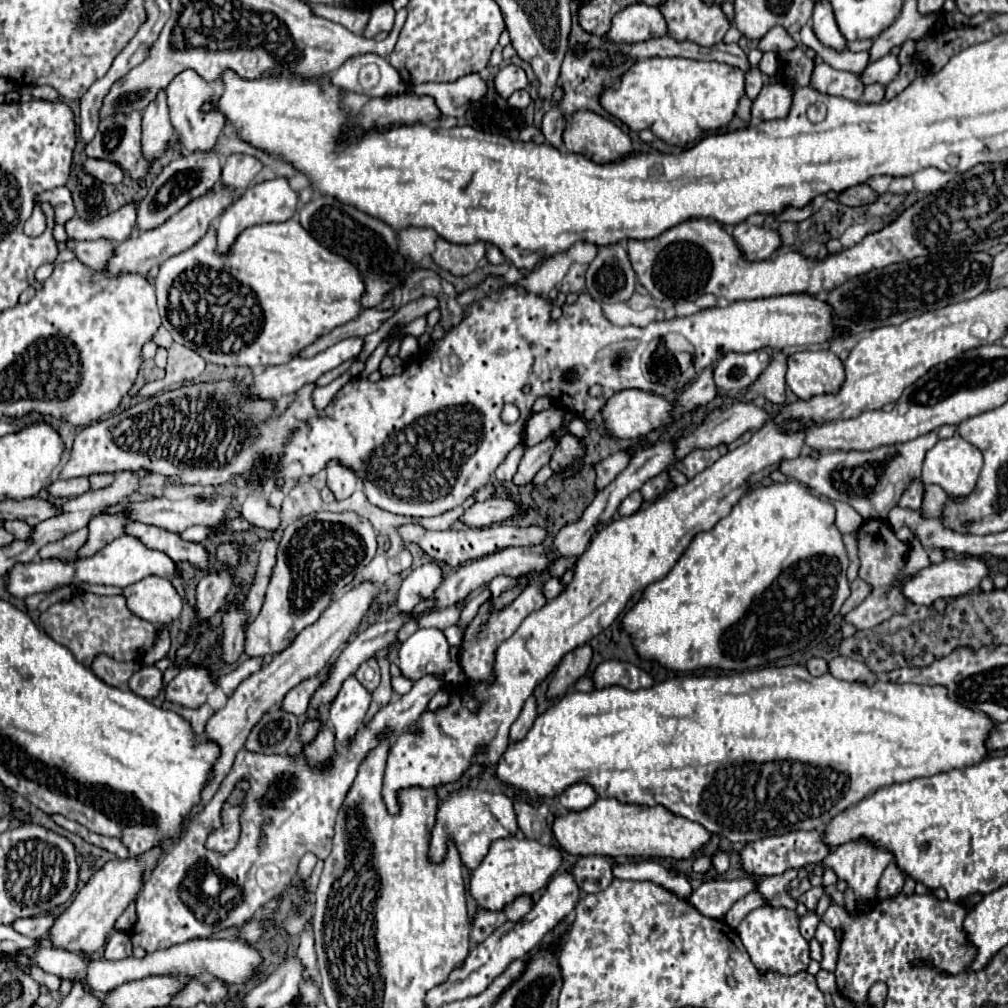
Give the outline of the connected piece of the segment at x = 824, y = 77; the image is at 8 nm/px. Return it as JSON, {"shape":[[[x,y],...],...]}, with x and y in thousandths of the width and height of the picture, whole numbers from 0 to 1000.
{"shape":[[[820,63],[809,64],[807,76],[805,76],[805,86],[811,88],[813,92],[832,94],[832,96],[838,96],[842,100],[852,100],[856,94],[856,88],[858,88],[852,74],[826,68]]]}

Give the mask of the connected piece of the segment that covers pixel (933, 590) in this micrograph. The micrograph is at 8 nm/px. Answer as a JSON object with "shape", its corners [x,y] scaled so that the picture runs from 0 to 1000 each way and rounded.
{"shape":[[[938,555],[932,561],[924,561],[920,564],[914,564],[904,576],[898,578],[896,588],[900,594],[904,594],[910,600],[924,600],[928,594],[945,594],[953,592],[965,584],[971,582],[973,574],[981,570],[983,563],[973,555]]]}

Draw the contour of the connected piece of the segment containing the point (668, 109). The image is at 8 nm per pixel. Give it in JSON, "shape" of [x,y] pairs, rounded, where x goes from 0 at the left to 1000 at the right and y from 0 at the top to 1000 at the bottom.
{"shape":[[[646,57],[630,61],[618,74],[614,88],[604,88],[596,94],[596,104],[626,130],[646,128],[662,144],[680,146],[697,132],[719,126],[727,118],[737,94],[739,72],[731,66],[678,57]]]}

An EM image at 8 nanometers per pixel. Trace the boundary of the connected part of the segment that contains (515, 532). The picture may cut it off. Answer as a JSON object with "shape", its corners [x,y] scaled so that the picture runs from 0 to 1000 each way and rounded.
{"shape":[[[400,521],[396,525],[398,533],[404,539],[416,539],[424,551],[428,551],[434,557],[439,557],[448,563],[455,563],[457,560],[468,555],[475,555],[485,550],[497,547],[501,543],[513,543],[513,541],[533,541],[539,539],[543,533],[543,525],[537,521],[525,521],[525,523],[481,523],[459,526],[425,527],[417,521]]]}

